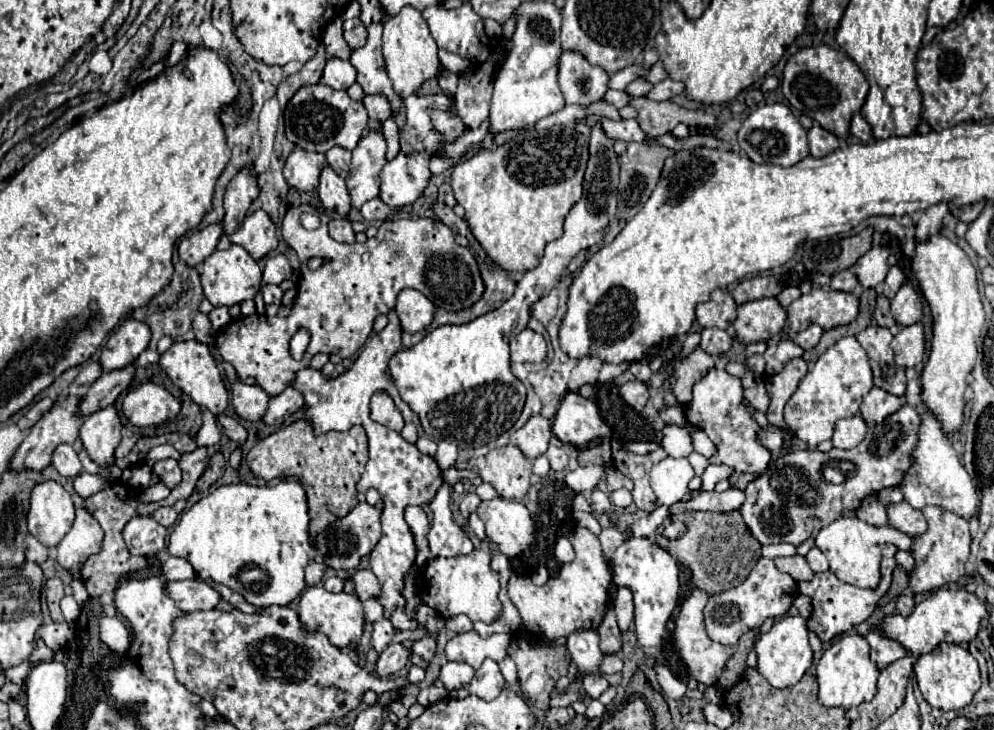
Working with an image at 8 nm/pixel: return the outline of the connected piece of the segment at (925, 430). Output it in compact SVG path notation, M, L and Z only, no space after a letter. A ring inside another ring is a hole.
M928 409L922 411L918 443L912 451L912 465L906 471L904 481L900 483L900 491L904 493L904 501L908 501L916 509L922 509L926 505L938 505L944 511L962 515L964 519L970 519L978 511L976 487L974 487L970 475L960 465L960 459L952 447L952 441L948 439L948 435L942 429L942 423Z

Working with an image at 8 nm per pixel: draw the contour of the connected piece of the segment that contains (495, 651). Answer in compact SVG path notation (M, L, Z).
M468 631L462 635L452 637L446 643L446 659L448 661L464 661L474 669L480 667L484 659L502 661L506 657L506 649L510 645L510 635L496 633L488 639L476 635L476 631Z

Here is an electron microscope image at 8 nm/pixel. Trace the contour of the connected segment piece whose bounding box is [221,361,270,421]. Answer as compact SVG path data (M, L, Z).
M224 361L221 366L231 383L232 405L238 417L248 421L260 421L268 409L268 393L260 385L246 385L238 381L232 365Z

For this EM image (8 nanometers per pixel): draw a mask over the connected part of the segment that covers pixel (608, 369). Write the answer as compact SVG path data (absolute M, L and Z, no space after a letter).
M620 363L620 367L616 365L602 365L600 369L600 375L598 375L598 383L604 383L604 381L612 381L614 377L618 377L622 371L628 369L628 363Z

